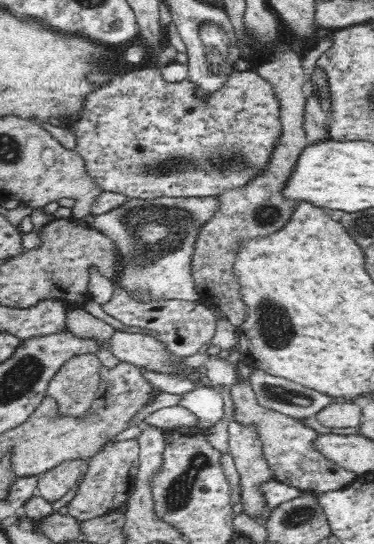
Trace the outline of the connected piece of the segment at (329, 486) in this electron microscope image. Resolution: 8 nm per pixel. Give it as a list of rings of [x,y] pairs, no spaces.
[[[239,360],[236,366],[240,380],[229,387],[235,407],[234,418],[241,424],[256,426],[263,445],[265,460],[274,472],[275,480],[307,492],[329,492],[344,489],[357,478],[357,474],[341,468],[318,451],[314,442],[321,434],[306,425],[303,419],[278,413],[273,409],[268,410],[260,405],[255,399],[253,385],[251,385],[251,374],[254,368],[247,366],[242,360]]]

